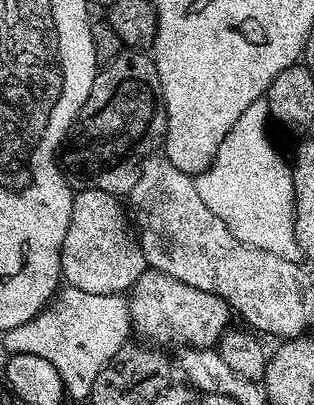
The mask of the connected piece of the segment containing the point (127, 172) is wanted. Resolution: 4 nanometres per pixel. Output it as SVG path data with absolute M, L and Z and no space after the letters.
M124 52L96 73L89 100L81 108L72 124L61 150L61 166L68 179L82 189L100 189L116 196L130 195L137 184L145 159L156 153L155 146L164 141L167 132L167 110L163 106L163 93L159 91L159 77L155 63L143 52Z

